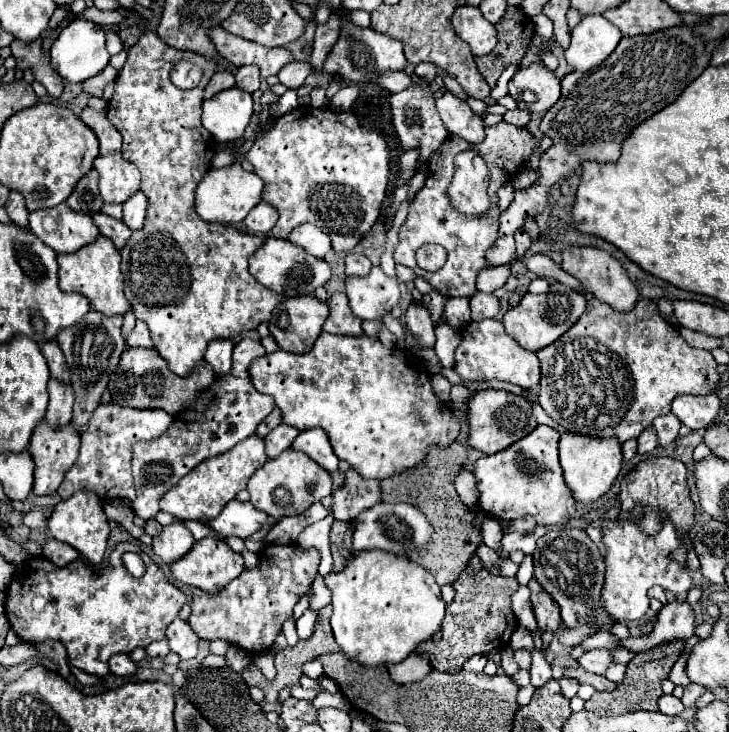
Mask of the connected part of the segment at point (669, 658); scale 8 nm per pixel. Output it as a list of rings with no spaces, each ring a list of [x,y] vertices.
[[[675,640],[675,642],[667,642],[663,646],[653,648],[651,652],[641,652],[641,654],[633,656],[633,660],[627,664],[625,680],[619,684],[619,688],[613,692],[595,692],[585,702],[585,710],[597,712],[601,716],[619,716],[619,714],[635,712],[635,710],[657,710],[657,700],[663,694],[661,680],[665,680],[669,676],[669,670],[675,664],[677,656],[681,654],[683,646],[685,646],[683,640]]]

